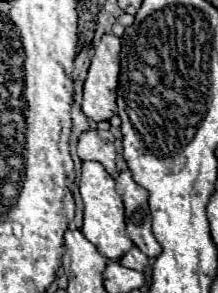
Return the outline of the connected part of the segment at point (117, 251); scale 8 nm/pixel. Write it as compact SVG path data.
M85 161L81 171L81 181L79 181L79 191L83 199L83 217L85 217L81 233L107 259L113 259L113 261L121 259L133 247L133 241L125 233L125 211L123 211L121 197L115 193L115 179L107 175L101 163Z

